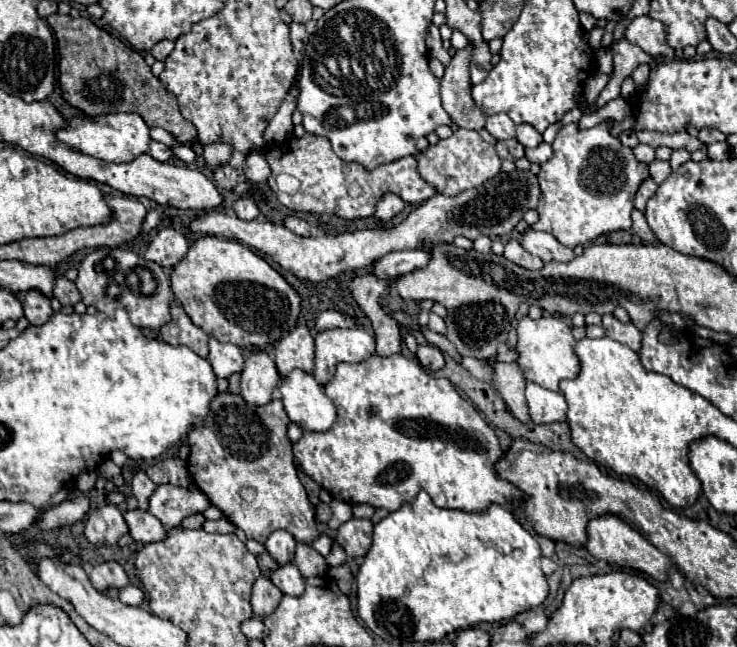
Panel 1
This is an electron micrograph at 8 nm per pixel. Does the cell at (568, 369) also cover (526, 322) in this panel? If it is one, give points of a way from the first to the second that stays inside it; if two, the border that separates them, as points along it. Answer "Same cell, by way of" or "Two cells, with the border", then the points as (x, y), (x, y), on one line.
Same cell, by way of (543, 348)

